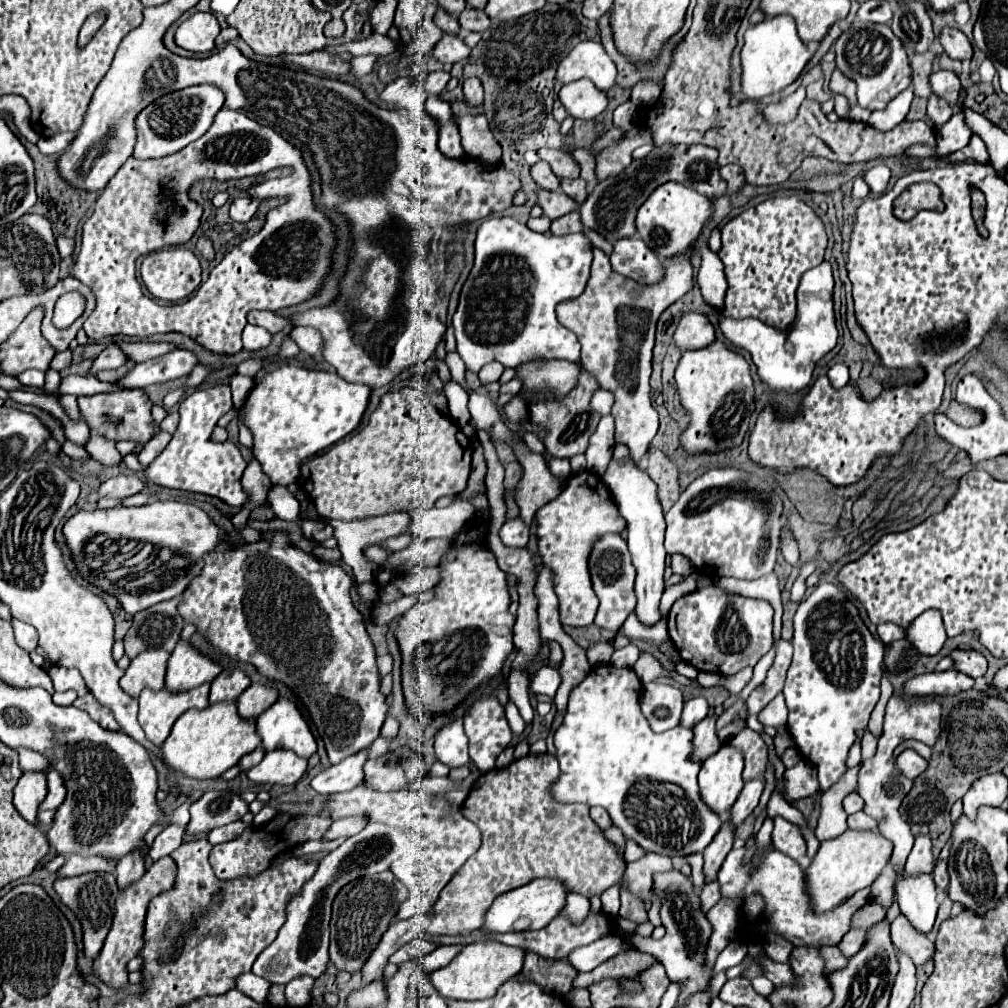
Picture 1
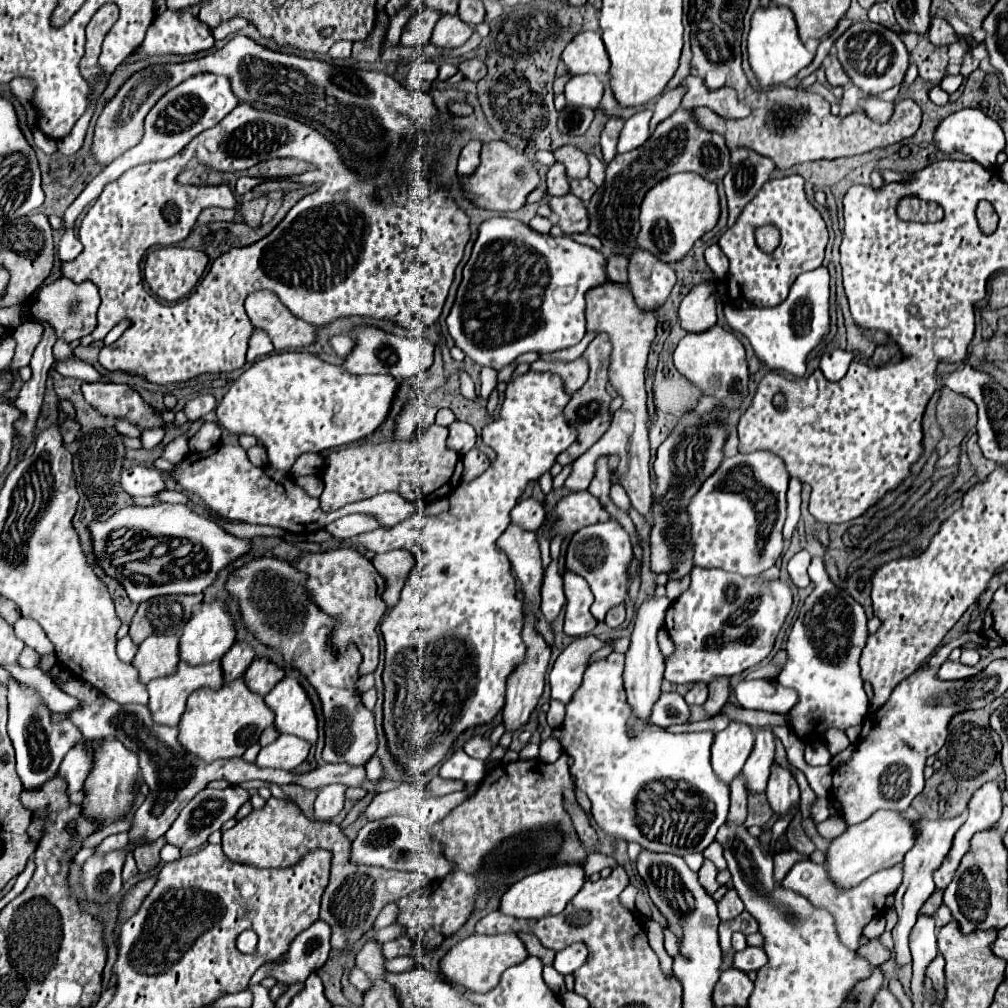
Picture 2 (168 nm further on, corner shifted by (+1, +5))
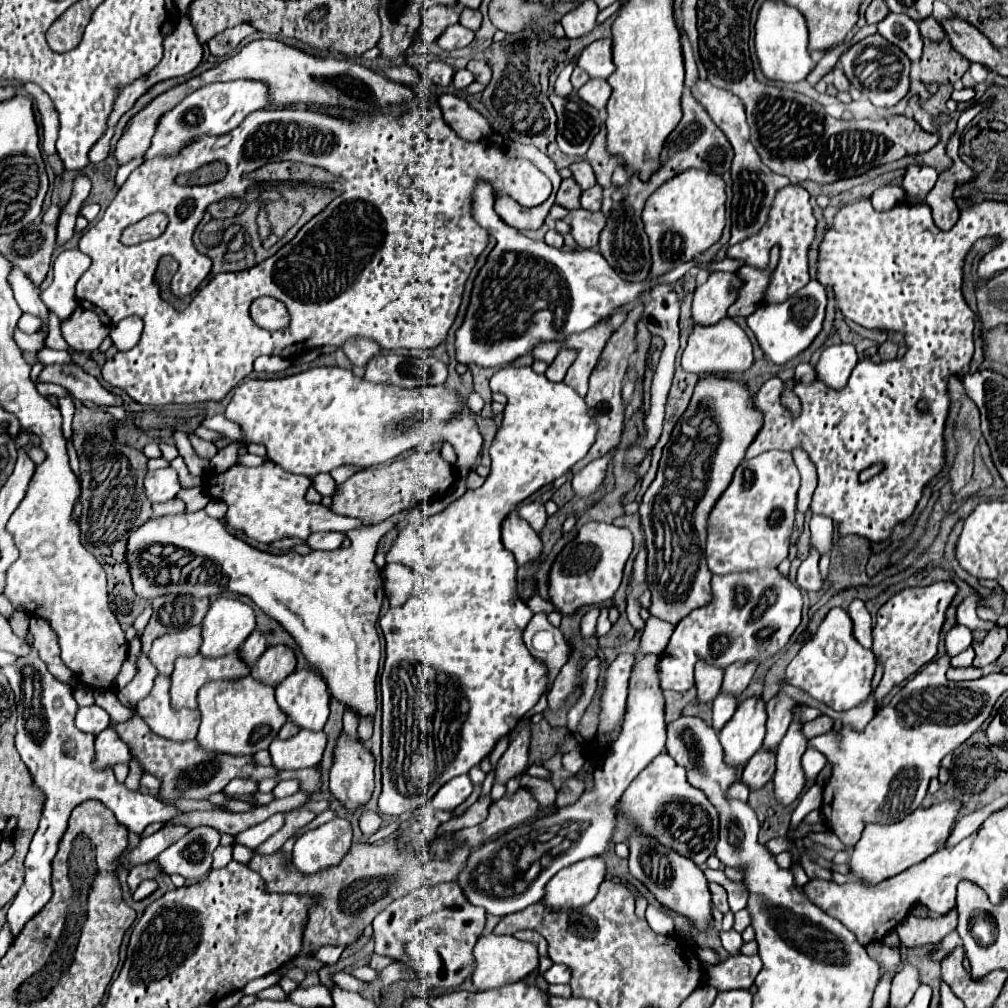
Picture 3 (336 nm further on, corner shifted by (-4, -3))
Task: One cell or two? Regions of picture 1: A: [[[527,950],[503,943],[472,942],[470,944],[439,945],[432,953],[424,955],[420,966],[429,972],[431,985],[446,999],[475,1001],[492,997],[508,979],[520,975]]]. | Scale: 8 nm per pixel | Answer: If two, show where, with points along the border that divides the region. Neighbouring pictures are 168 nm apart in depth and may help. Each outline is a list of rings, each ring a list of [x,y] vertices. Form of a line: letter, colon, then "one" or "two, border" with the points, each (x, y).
A: two, border (466, 944), (447, 964), (429, 973)

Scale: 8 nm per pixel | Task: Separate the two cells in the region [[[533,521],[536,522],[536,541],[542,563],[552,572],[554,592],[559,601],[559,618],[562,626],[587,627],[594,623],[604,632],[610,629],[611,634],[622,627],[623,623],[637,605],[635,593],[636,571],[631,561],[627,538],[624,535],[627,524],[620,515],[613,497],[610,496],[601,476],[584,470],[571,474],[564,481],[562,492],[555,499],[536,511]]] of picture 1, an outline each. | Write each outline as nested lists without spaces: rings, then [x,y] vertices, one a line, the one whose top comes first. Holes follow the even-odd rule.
[[[584,470],[564,481],[562,492],[536,511],[536,541],[542,563],[552,572],[554,592],[559,601],[562,626],[587,627],[595,619],[599,600],[591,583],[589,559],[599,536],[624,535],[627,524],[620,515],[601,476]]]
[[[607,534],[599,536],[599,539],[595,540],[594,548],[591,548],[589,566],[591,583],[599,600],[599,607],[593,623],[603,629],[604,632],[608,632],[610,629],[611,634],[614,634],[622,627],[628,615],[635,611],[637,605],[636,571],[631,561],[626,535]]]

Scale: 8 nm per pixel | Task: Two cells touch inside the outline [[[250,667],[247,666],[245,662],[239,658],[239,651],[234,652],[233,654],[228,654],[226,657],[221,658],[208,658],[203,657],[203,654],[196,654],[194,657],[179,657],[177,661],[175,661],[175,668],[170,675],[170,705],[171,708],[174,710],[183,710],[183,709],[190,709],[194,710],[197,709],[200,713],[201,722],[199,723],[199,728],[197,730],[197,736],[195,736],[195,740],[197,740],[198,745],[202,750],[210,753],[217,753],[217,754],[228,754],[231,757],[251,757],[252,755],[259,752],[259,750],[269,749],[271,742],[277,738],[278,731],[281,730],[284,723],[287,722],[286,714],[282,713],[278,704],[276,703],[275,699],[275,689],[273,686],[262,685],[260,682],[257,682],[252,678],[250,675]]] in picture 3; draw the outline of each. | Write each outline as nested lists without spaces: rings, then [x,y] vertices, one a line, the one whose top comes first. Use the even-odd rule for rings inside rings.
[[[239,651],[221,658],[203,657],[196,654],[194,657],[179,657],[175,661],[175,668],[170,675],[170,705],[174,710],[197,709],[198,691],[208,682],[234,681],[249,675],[250,667],[239,658]]]
[[[250,675],[234,681],[206,683],[198,691],[197,710],[201,722],[195,740],[200,748],[231,757],[251,757],[259,750],[269,749],[278,731],[287,722],[286,714],[276,703],[274,687],[262,685]]]

